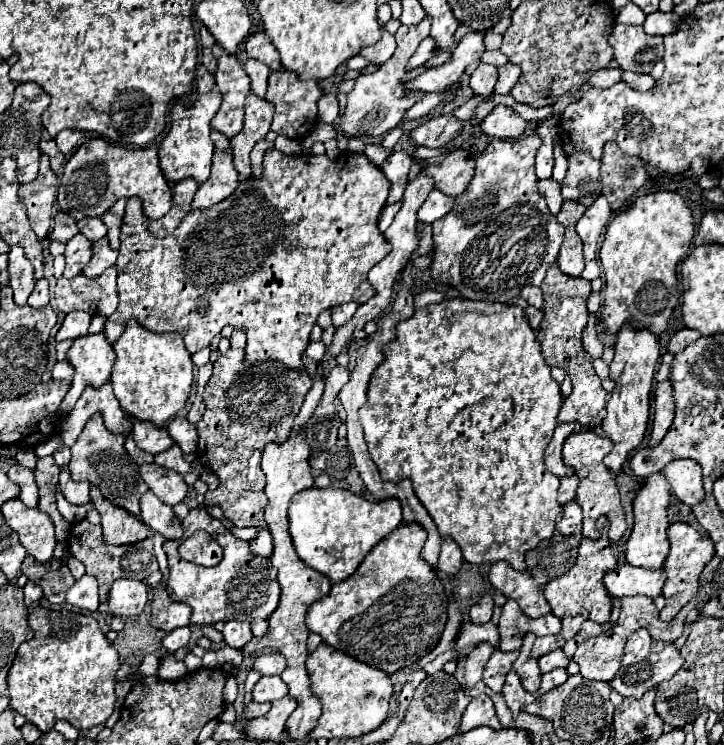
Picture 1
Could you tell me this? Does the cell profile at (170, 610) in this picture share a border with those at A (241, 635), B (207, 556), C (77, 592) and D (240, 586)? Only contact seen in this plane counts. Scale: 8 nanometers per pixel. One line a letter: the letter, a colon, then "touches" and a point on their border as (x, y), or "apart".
A: apart
B: apart
C: apart
D: touches (182, 601)

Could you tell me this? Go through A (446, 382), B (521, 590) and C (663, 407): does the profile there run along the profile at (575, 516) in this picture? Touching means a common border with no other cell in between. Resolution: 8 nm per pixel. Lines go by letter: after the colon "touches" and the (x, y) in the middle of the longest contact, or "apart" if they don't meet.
A: touches (559, 519)
B: touches (567, 534)
C: apart

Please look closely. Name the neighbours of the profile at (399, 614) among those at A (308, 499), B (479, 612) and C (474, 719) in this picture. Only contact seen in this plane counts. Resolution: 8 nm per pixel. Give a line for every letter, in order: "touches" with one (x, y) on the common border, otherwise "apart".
A: touches (367, 554)
B: apart
C: apart

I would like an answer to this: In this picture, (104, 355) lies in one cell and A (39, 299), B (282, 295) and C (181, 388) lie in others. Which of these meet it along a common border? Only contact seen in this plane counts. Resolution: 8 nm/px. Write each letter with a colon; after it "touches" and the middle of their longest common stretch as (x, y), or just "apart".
A: apart
B: touches (107, 339)
C: touches (113, 363)

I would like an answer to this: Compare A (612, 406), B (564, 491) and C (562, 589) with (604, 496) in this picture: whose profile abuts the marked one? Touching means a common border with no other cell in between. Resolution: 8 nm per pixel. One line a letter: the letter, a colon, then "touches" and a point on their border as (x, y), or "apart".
A: touches (607, 454)
B: touches (577, 485)
C: touches (591, 538)

